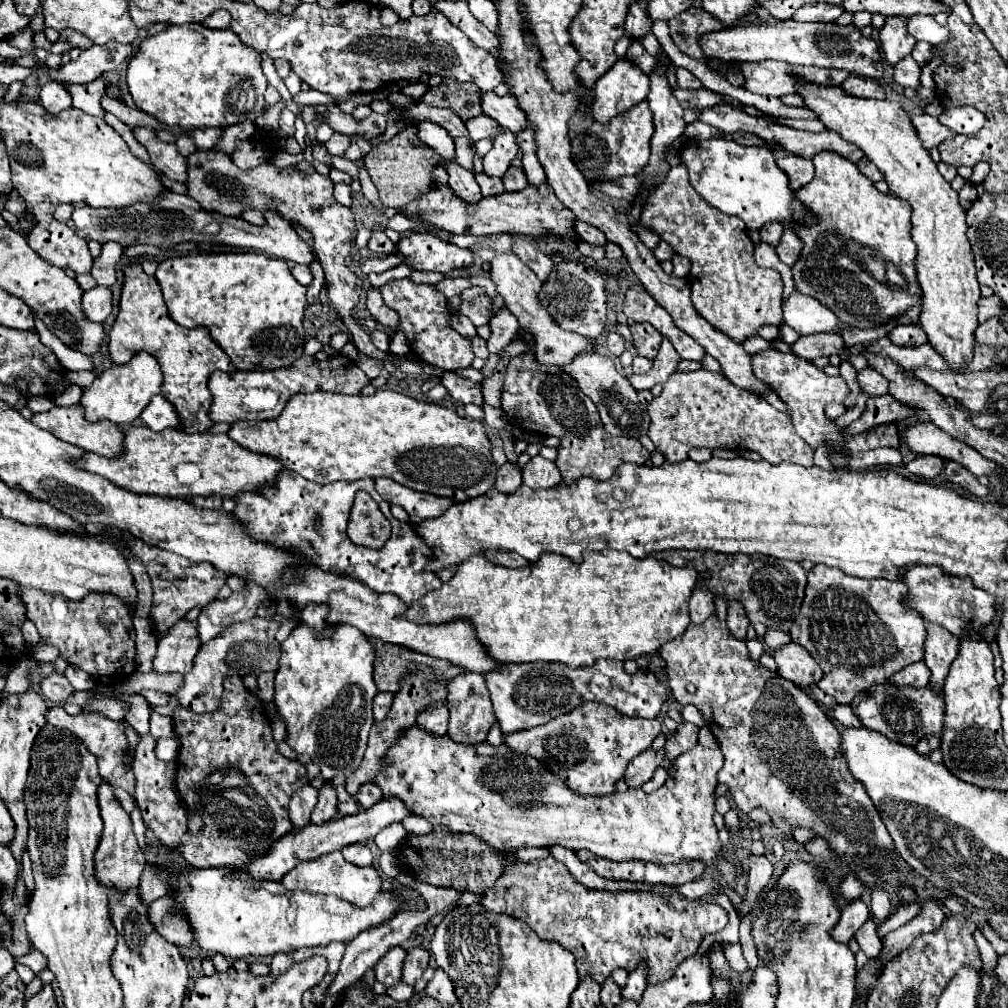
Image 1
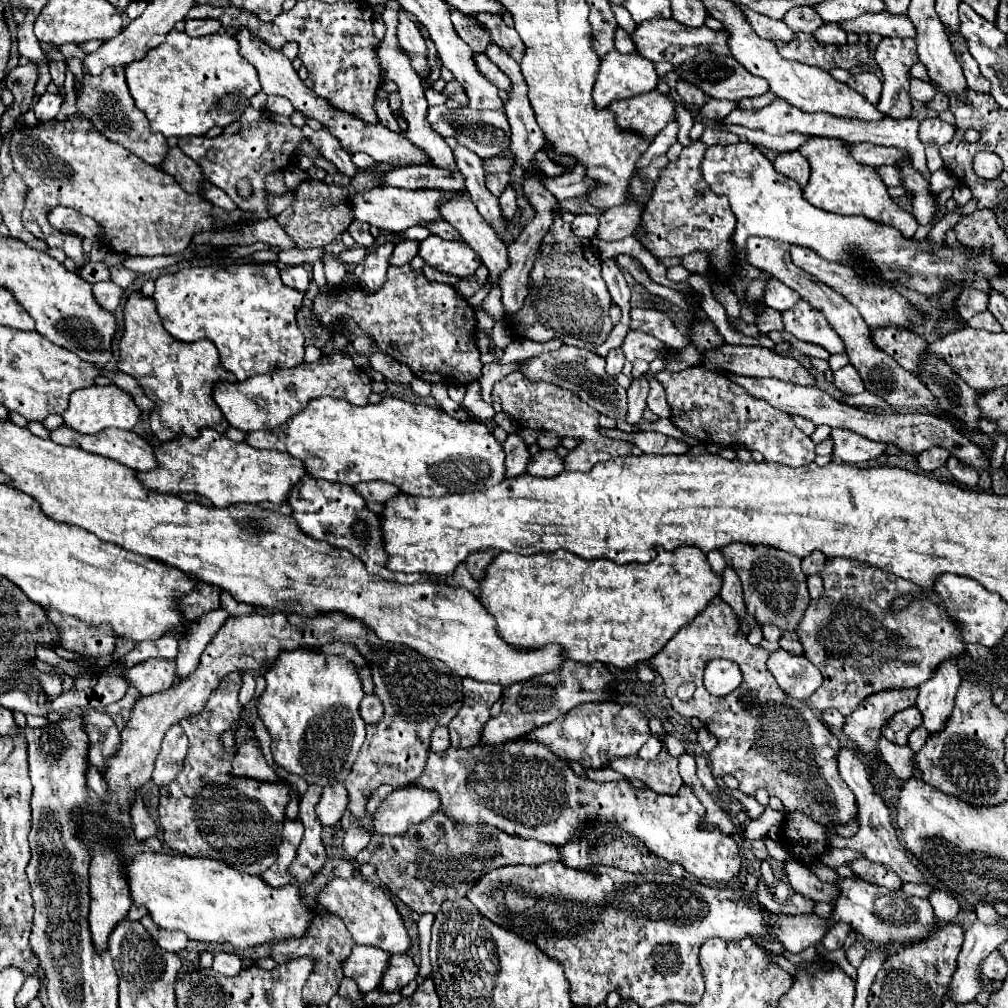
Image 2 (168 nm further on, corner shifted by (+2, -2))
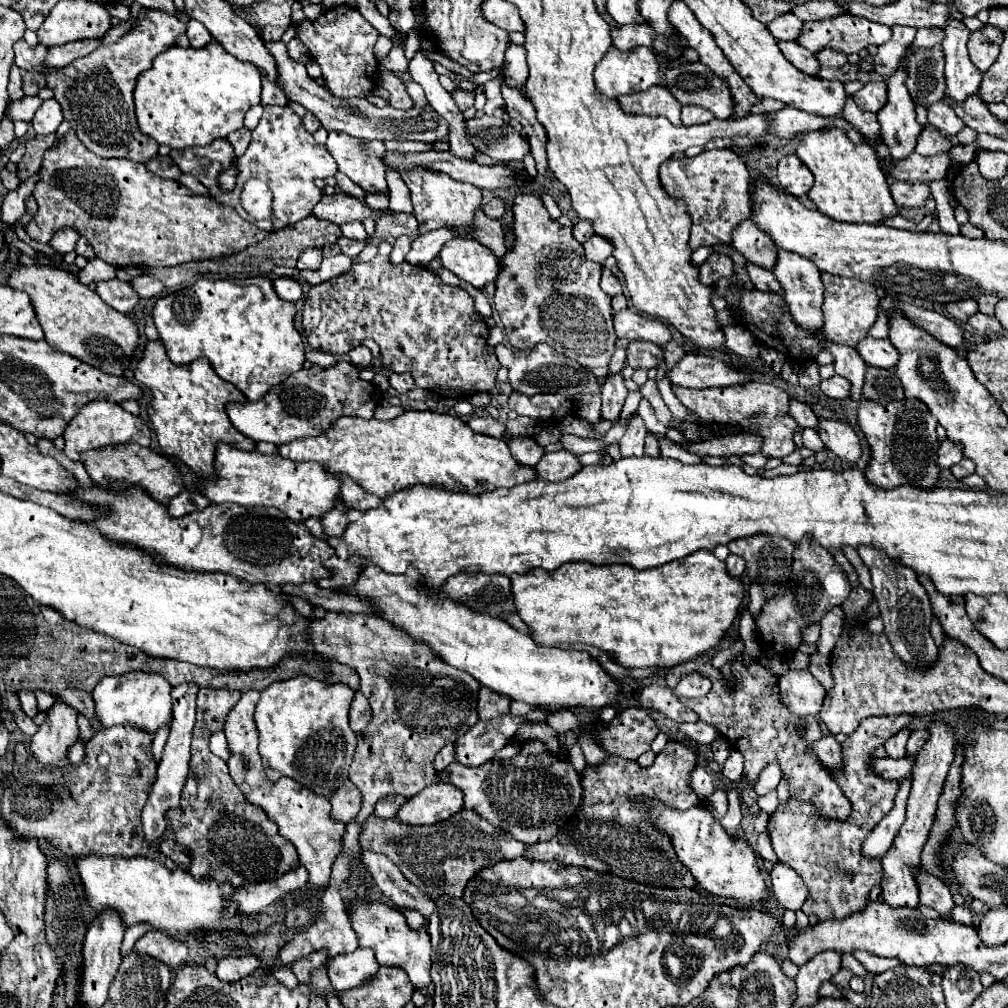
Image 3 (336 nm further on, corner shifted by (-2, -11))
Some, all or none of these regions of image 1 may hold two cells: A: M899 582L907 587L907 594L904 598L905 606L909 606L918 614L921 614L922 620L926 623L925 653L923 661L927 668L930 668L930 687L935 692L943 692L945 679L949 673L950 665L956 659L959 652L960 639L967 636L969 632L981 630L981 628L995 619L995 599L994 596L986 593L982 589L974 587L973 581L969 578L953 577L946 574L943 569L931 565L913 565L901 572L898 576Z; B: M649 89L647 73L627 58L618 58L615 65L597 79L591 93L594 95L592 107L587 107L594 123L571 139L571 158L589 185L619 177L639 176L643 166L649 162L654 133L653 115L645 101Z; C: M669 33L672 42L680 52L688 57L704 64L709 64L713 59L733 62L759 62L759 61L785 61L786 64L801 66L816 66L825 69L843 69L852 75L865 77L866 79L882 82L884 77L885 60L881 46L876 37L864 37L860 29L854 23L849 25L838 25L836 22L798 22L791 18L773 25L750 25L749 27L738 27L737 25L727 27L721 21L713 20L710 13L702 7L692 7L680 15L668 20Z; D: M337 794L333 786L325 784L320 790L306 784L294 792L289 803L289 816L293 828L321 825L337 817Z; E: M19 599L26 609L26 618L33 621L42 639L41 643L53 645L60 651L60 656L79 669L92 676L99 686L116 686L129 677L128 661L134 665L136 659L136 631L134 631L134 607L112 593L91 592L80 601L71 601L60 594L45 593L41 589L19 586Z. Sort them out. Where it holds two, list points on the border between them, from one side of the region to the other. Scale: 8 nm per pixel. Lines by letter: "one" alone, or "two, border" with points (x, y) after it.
A: two, border (926, 623), (939, 624), (959, 639)
B: two, border (644, 101), (642, 100), (634, 104), (625, 112), (616, 116), (607, 125), (594, 122)
C: two, border (728, 27), (706, 32), (698, 40), (701, 51), (706, 56), (713, 58)
D: two, border (319, 790), (317, 800), (310, 813), (310, 823)
E: one

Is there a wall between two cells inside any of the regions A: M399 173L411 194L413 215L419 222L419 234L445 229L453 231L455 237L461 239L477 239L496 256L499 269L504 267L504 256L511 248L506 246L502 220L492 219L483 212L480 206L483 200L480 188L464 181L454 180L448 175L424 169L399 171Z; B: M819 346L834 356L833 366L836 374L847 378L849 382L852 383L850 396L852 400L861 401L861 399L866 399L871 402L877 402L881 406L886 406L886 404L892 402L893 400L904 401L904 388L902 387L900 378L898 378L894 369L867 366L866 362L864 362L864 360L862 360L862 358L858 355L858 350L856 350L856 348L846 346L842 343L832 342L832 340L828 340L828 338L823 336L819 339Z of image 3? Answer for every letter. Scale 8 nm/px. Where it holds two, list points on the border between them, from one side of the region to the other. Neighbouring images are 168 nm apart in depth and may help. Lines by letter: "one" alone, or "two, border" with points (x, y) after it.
A: two, border (481, 208), (474, 214), (475, 238)
B: two, border (867, 366), (861, 387), (862, 398)

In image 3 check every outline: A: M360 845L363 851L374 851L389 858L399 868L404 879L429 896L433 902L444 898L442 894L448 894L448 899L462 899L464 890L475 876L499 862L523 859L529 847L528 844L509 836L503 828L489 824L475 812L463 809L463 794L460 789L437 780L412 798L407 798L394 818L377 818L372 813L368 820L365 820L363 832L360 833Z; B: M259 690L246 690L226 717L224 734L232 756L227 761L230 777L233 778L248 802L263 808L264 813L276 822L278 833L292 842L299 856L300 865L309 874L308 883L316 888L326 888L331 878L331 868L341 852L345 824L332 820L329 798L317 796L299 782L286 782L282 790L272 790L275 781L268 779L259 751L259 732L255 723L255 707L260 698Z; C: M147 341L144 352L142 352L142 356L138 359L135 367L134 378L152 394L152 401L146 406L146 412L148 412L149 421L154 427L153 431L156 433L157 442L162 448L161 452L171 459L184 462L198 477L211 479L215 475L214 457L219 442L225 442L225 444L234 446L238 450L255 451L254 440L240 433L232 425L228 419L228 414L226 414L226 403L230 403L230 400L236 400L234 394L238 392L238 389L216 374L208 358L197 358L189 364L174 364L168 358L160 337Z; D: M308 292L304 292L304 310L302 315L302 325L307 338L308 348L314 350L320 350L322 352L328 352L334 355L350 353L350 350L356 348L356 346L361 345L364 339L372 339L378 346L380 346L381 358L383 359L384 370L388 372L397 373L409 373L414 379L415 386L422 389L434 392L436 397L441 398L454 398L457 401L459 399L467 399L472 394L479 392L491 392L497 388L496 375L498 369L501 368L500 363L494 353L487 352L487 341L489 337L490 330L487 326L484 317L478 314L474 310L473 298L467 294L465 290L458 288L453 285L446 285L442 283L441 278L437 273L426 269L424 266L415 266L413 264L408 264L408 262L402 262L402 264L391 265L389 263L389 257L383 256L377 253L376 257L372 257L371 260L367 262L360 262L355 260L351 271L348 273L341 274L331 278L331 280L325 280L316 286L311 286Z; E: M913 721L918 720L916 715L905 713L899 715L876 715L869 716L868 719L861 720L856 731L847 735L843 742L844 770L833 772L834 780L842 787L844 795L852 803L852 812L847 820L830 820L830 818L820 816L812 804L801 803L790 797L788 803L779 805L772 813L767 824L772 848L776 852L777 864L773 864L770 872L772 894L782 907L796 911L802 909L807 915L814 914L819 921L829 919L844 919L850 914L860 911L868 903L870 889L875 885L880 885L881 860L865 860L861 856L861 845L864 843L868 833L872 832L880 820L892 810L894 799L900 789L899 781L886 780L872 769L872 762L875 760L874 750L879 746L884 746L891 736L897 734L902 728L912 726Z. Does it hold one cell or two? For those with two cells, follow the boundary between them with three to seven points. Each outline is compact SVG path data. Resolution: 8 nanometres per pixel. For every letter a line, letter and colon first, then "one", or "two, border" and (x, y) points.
A: two, border (462, 809), (441, 821), (427, 825), (410, 825), (402, 823), (394, 817)
B: one
C: one
D: one
E: two, border (779, 862), (791, 867), (801, 877), (808, 893), (801, 906), (802, 908)

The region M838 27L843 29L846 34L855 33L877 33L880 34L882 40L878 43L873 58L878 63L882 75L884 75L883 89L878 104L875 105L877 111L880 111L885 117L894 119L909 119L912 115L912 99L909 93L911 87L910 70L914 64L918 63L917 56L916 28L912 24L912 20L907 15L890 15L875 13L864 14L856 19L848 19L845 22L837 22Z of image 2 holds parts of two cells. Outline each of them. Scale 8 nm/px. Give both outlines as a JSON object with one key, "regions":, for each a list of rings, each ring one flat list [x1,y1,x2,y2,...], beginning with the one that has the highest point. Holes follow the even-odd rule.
{"regions":[[[883,12,864,14,856,17,856,19,837,22,837,25,846,34,877,33,882,38,916,38,916,28,914,28,912,20,908,19,907,15,890,15,890,13,885,14]],[[883,37,878,43,873,58,878,63,882,75,884,75,883,89,878,104,875,105,885,117,894,119,909,119,912,115,912,99,909,93,911,87,910,70,918,63,917,44,915,38,891,38]]]}

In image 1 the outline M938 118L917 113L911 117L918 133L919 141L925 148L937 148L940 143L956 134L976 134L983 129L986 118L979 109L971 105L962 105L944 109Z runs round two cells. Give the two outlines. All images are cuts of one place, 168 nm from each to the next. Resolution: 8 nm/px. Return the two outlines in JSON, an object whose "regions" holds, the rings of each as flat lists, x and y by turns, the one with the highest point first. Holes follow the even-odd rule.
{"regions":[[[962,105,944,109,942,115,939,115,937,120,946,125,947,129,957,134,976,134,980,129,983,129,986,118,979,109,971,105]],[[917,113,911,117,911,120,918,133,919,141,922,142,922,145,927,149,937,148,940,143,943,143,957,134,947,129,946,125,942,125,936,117,931,117,925,113]]]}

